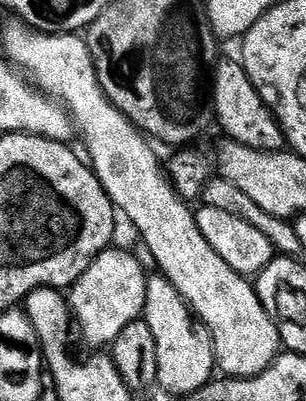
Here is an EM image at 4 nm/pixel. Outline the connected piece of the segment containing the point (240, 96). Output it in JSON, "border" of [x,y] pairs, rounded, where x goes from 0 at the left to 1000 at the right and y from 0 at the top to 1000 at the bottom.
{"border":[[[729,147],[703,167],[703,287],[739,344],[761,357],[843,377],[925,377],[931,349],[918,312],[840,232],[827,202],[801,182],[791,155]]]}

